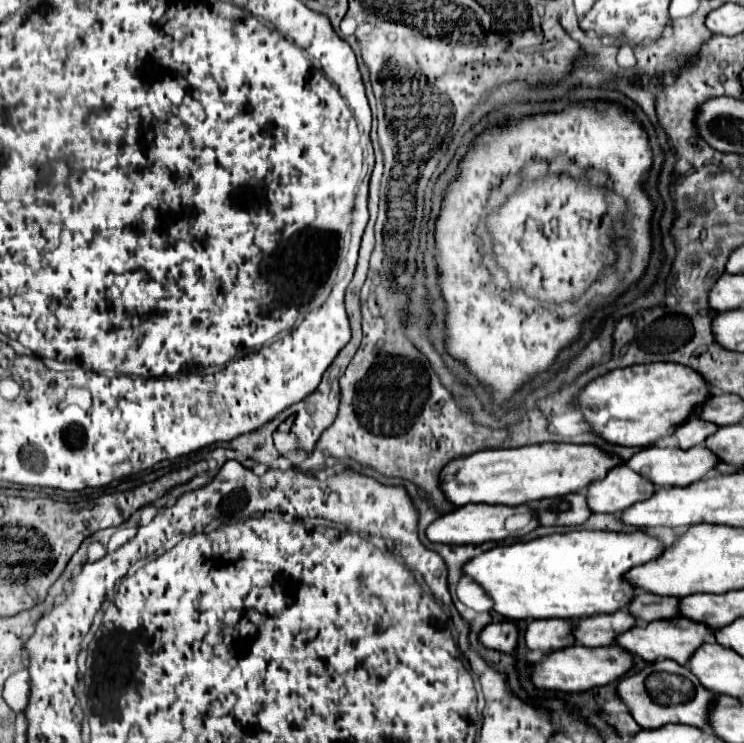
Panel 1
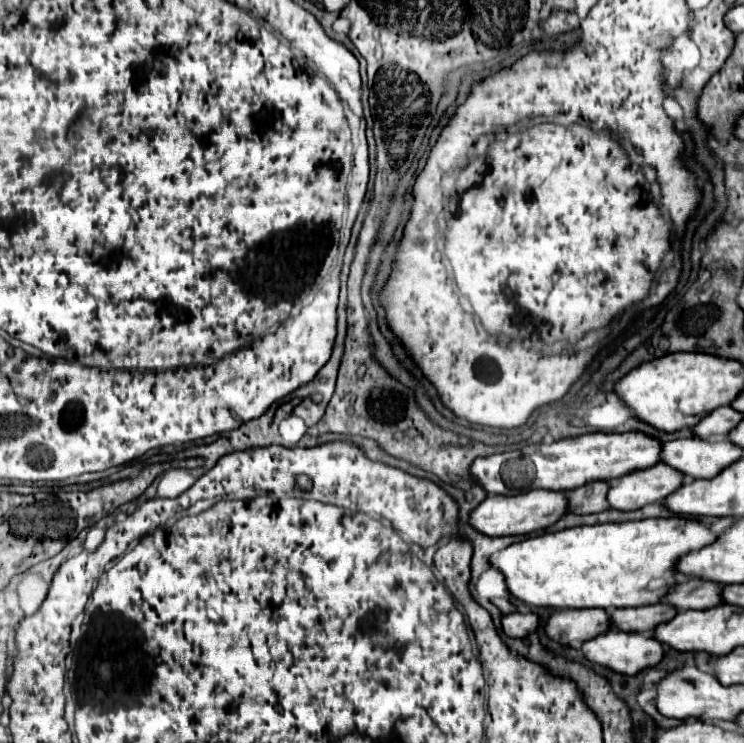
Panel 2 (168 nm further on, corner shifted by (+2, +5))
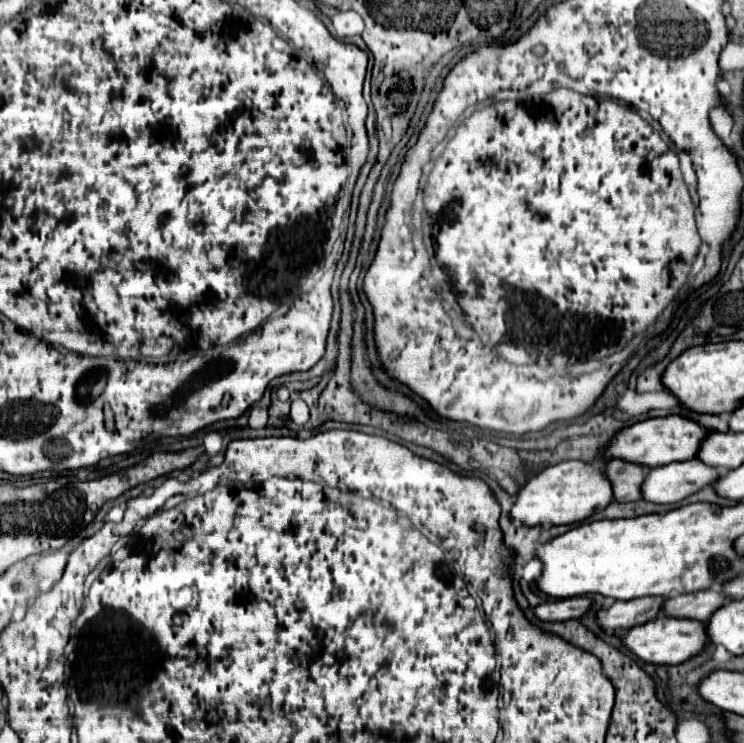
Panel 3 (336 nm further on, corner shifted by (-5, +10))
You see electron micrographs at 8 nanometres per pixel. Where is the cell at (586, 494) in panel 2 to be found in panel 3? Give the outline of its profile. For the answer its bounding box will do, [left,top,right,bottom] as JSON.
[605,460,645,502]

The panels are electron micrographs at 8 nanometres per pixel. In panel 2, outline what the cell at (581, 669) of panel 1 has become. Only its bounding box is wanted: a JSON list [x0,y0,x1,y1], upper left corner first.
[582,631,662,675]

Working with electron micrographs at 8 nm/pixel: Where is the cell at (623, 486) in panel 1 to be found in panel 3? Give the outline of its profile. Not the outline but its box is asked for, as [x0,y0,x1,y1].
[643,458,717,504]

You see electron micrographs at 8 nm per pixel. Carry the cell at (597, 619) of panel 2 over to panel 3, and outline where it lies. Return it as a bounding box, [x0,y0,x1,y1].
[597,598,667,630]

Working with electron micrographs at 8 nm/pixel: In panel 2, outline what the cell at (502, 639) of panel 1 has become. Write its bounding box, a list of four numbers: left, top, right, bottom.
[502,613,538,639]

